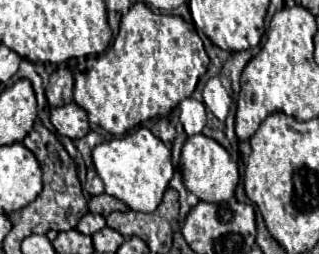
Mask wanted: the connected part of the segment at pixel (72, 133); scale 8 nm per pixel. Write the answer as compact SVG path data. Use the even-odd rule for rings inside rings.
M63 105L57 109L51 109L51 123L57 129L59 135L69 137L69 139L81 139L89 133L89 121L87 121L87 113L75 105Z

